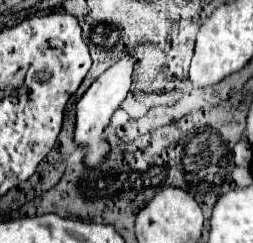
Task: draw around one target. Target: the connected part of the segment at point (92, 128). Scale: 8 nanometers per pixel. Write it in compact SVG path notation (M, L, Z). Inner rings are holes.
M122 58L116 64L112 64L102 76L98 76L92 86L84 92L84 96L78 100L76 104L76 126L74 126L74 142L82 148L86 148L86 156L84 156L84 164L86 170L94 170L100 164L104 164L110 156L110 144L104 138L104 130L110 124L112 114L120 108L120 104L124 102L128 90L130 90L130 82L132 82L132 58Z

